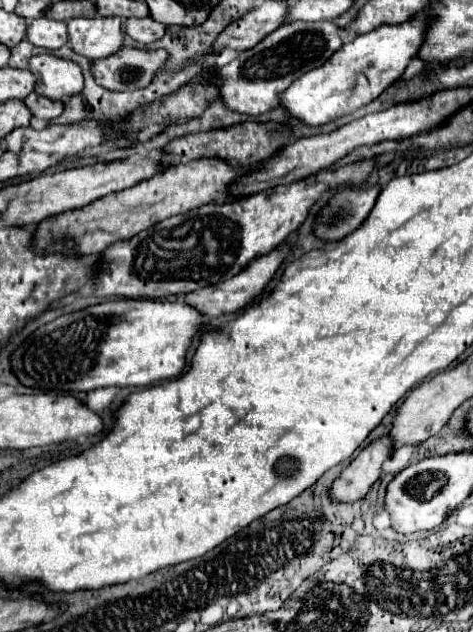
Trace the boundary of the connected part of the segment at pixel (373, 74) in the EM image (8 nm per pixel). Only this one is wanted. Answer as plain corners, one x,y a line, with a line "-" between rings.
409,21
401,25
381,25
371,33
355,37
355,41
335,51
319,69
311,69
279,97
279,105
295,119
309,127
323,127
355,109
377,99
391,83
395,83
409,61
417,55
425,37
427,21

